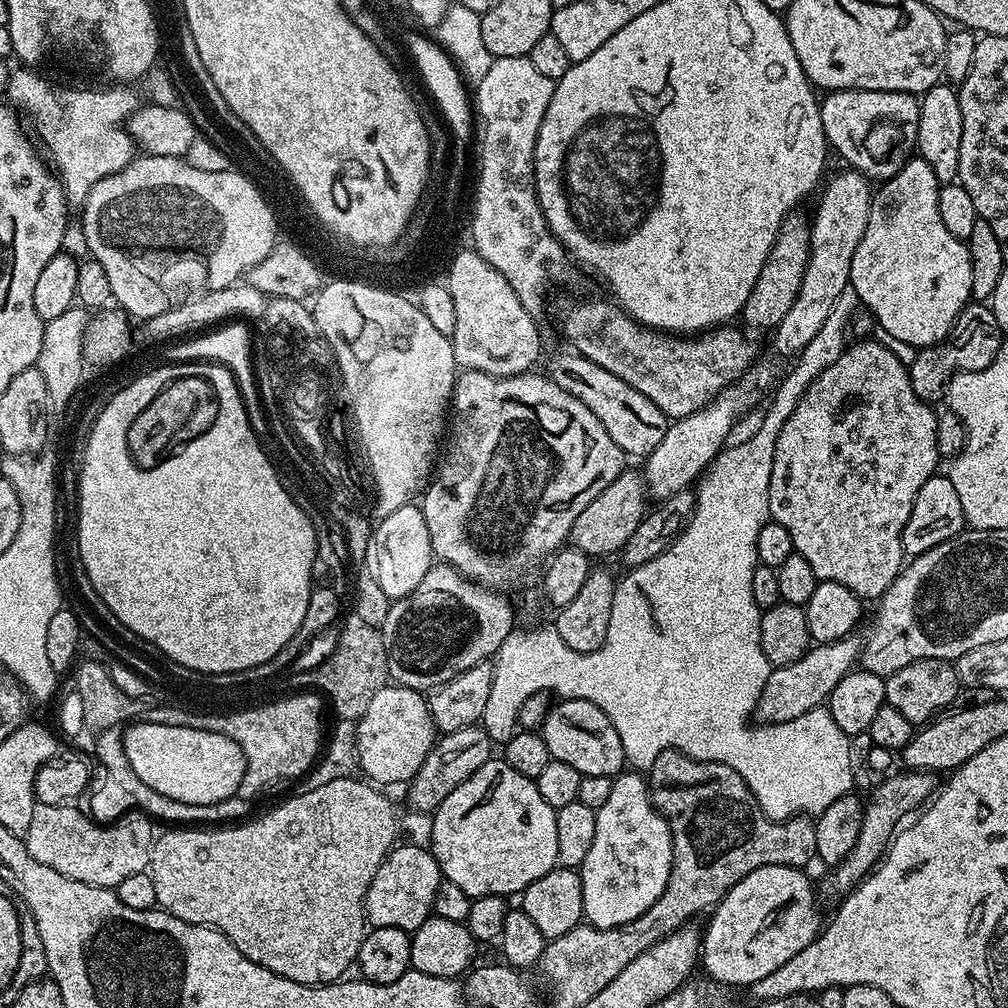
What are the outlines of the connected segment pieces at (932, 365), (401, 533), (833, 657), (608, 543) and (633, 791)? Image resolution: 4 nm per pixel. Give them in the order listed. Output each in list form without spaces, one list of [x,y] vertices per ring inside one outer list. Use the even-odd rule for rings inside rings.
[[[980,302],[969,303],[960,311],[960,317],[954,322],[952,333],[945,338],[943,344],[935,344],[933,348],[921,348],[910,360],[912,389],[920,400],[929,402],[943,401],[946,396],[946,381],[957,372],[977,372],[986,370],[990,362],[996,360],[1000,349],[1002,333],[996,324],[991,307]]]
[[[419,503],[398,506],[394,514],[379,517],[372,533],[370,575],[378,582],[378,586],[382,586],[382,594],[386,594],[389,601],[400,600],[410,594],[410,590],[414,590],[414,586],[426,578],[433,563],[430,530],[426,530],[424,510]]]
[[[853,634],[838,642],[809,647],[808,653],[798,658],[798,662],[790,662],[781,668],[773,667],[756,703],[755,719],[761,724],[781,724],[815,713],[827,701],[834,686],[857,667],[861,647],[861,637]]]
[[[632,470],[618,474],[618,478],[610,482],[610,486],[606,486],[606,490],[602,490],[602,494],[598,494],[598,498],[594,498],[594,502],[590,502],[582,514],[578,514],[578,518],[574,518],[571,547],[582,550],[590,558],[615,557],[626,546],[626,538],[638,530],[638,522],[642,522],[646,514],[644,500],[646,501],[646,485],[643,475]]]
[[[625,770],[613,779],[606,803],[596,809],[594,842],[586,853],[586,862],[582,862],[578,869],[582,882],[584,920],[595,928],[617,928],[626,922],[634,922],[634,918],[646,914],[646,910],[662,898],[671,869],[672,831],[668,819],[652,804],[647,779],[639,771]]]

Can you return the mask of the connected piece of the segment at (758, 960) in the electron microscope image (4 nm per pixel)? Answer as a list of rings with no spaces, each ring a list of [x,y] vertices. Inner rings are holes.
[[[762,866],[746,874],[720,899],[707,917],[708,929],[702,932],[702,968],[711,979],[721,986],[750,986],[816,940],[822,919],[808,874],[790,866]]]

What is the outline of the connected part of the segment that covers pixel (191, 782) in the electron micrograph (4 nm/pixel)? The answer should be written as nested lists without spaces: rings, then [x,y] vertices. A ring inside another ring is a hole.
[[[146,718],[140,721],[141,724],[132,722],[123,729],[122,743],[126,758],[130,762],[130,770],[138,774],[143,787],[158,794],[166,794],[166,798],[174,798],[174,802],[192,803],[194,806],[209,806],[211,803],[222,802],[223,799],[239,793],[240,783],[246,774],[246,758],[238,742],[234,742],[226,734],[218,734],[210,730],[160,725]]]

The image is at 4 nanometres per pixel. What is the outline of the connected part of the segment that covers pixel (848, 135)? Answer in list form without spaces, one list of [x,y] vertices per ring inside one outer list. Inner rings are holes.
[[[847,88],[841,92],[829,91],[828,97],[820,100],[820,117],[824,137],[828,139],[829,149],[845,160],[849,169],[868,177],[872,182],[890,179],[908,160],[913,159],[918,138],[919,99],[911,92],[871,92],[861,88]]]

